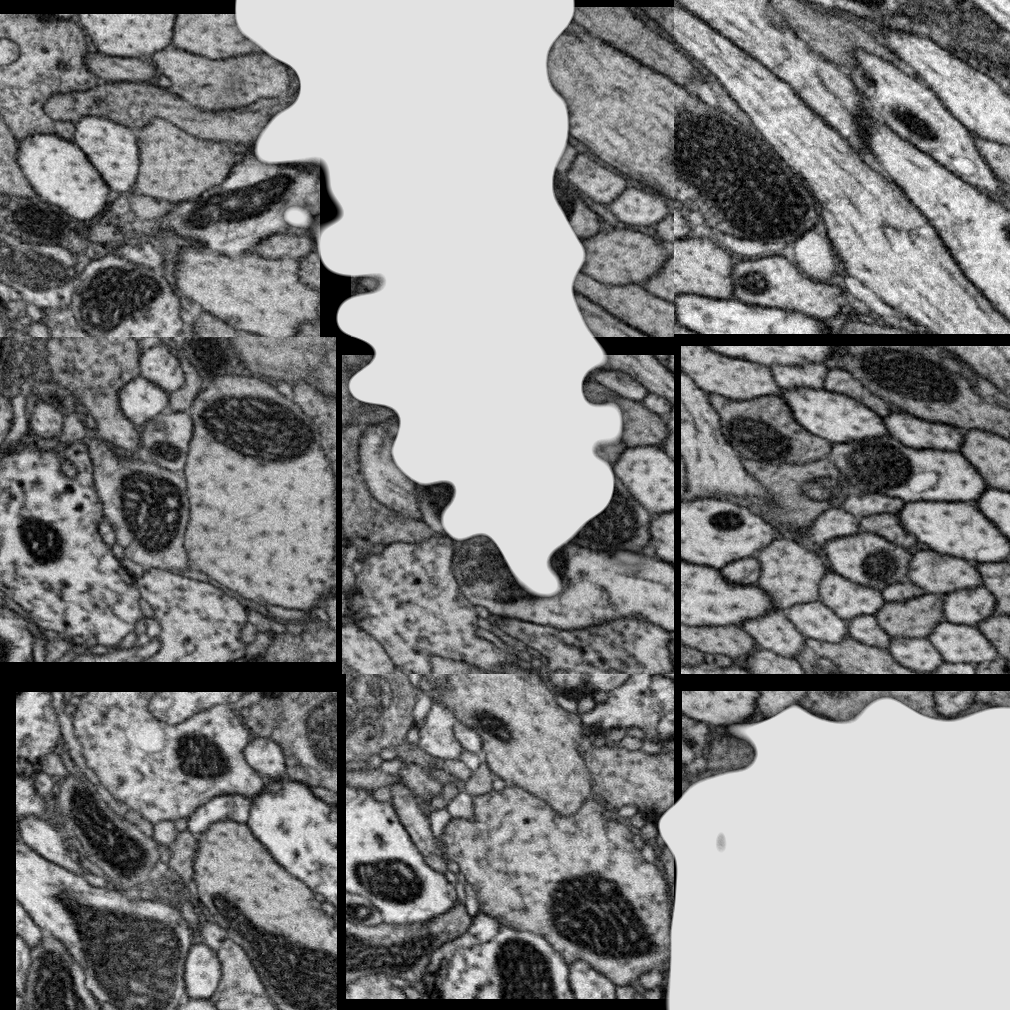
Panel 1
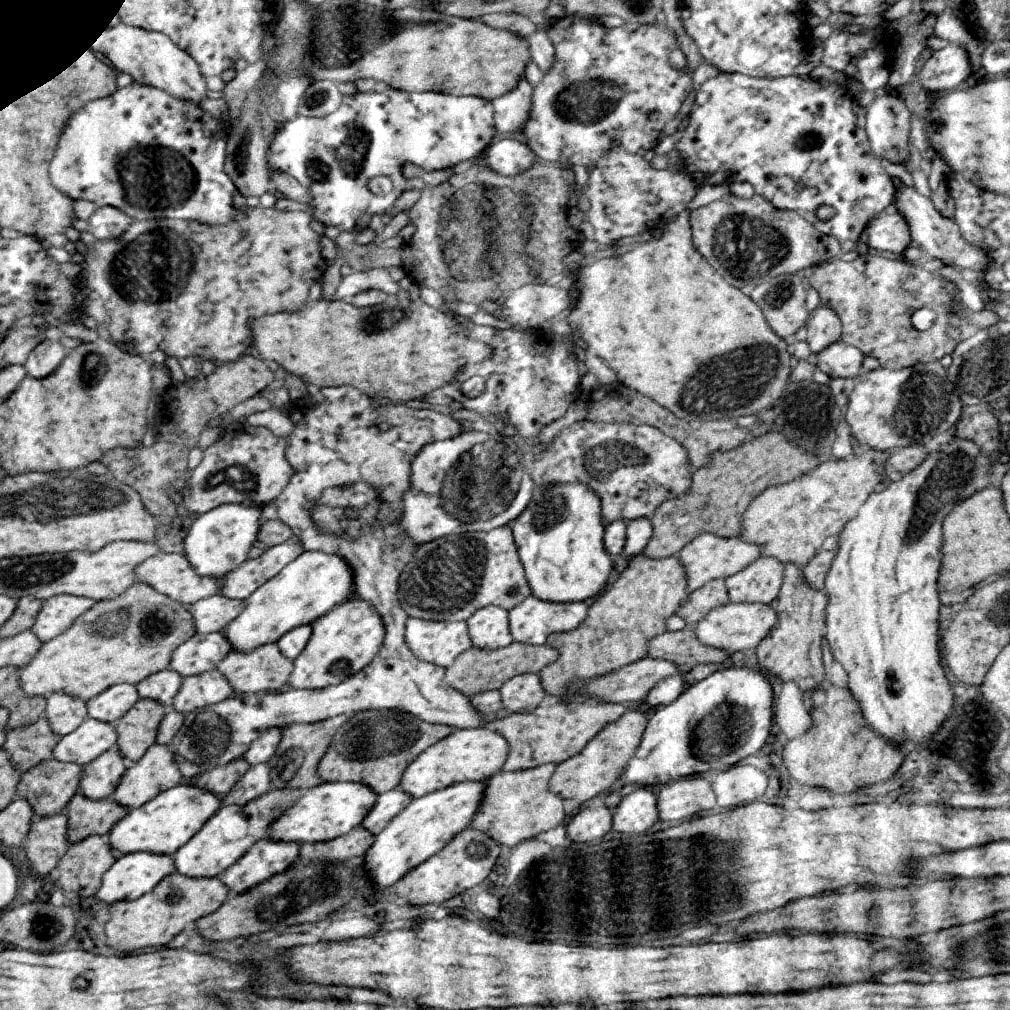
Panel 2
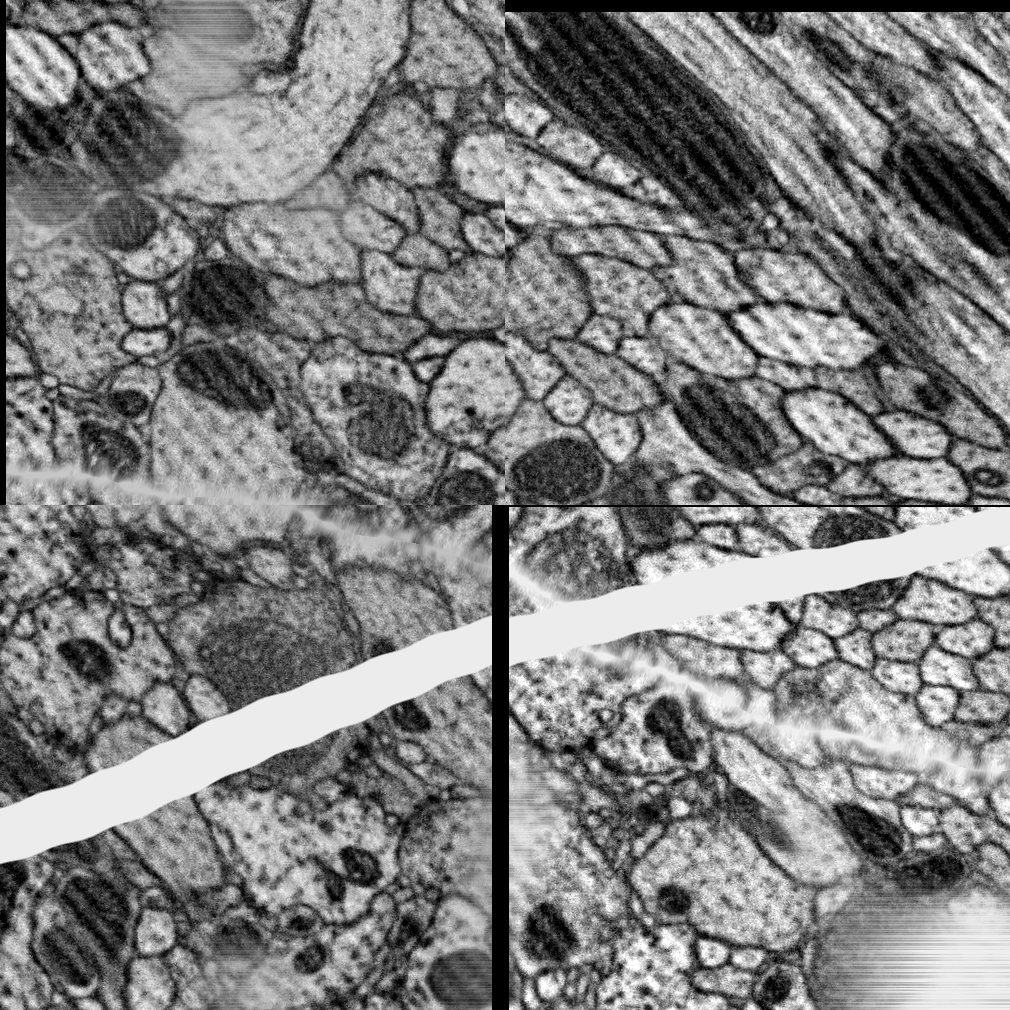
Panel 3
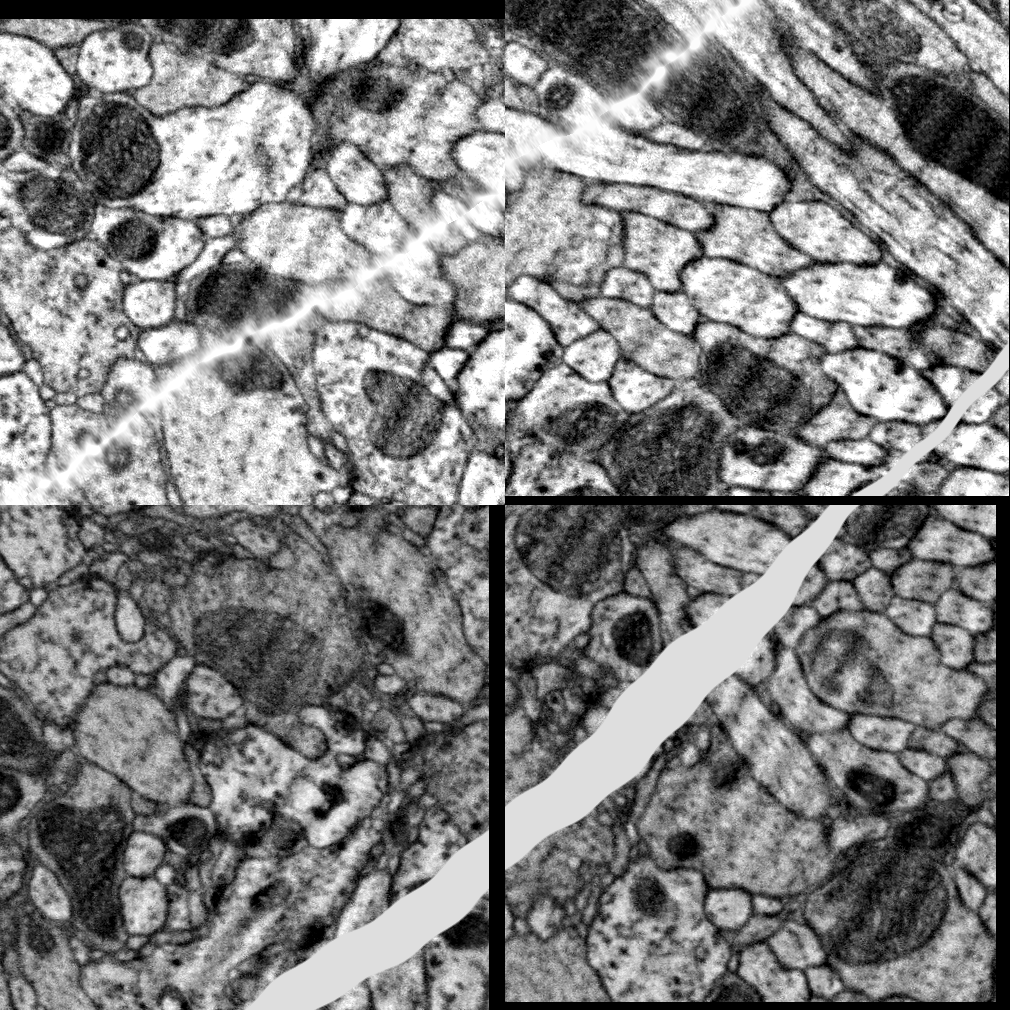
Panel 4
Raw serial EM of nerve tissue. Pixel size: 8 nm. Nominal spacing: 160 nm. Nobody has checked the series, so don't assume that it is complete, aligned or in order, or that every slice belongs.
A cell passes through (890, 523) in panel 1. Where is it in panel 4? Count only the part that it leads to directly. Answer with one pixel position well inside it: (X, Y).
(927, 476)

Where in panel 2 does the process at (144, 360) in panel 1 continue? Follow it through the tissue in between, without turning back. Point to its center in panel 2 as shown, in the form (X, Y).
(838, 361)

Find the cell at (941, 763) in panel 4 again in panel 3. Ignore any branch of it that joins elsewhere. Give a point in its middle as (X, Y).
(920, 822)

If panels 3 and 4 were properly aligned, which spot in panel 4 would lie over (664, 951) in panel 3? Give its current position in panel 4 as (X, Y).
(661, 904)

